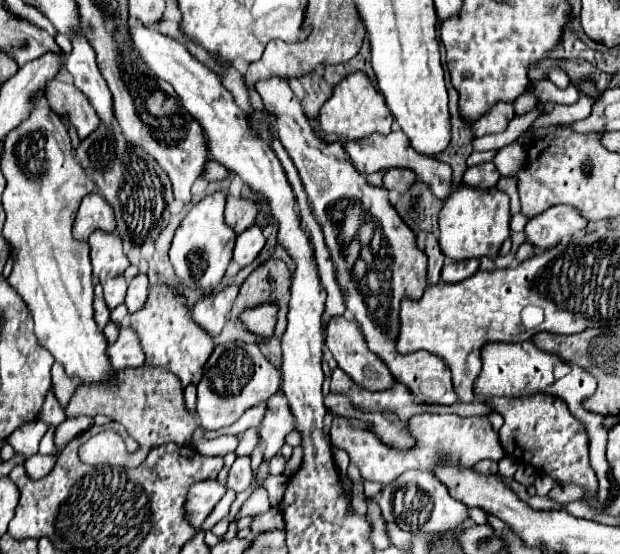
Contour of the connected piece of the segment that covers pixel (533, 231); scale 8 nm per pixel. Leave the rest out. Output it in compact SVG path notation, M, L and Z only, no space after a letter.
M568 205L550 207L546 213L528 221L524 233L526 241L536 249L548 249L556 245L562 237L570 237L580 229L586 229L588 221L578 215L576 209Z

